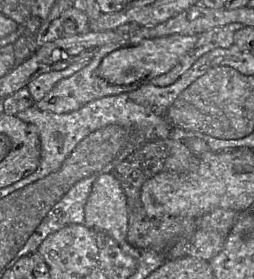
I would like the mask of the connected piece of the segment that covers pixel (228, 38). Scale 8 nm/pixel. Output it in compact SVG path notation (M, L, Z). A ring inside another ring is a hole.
M228 25L214 27L198 36L193 46L168 72L153 78L149 84L164 87L173 84L204 54L216 48L229 48L234 41L234 31Z

